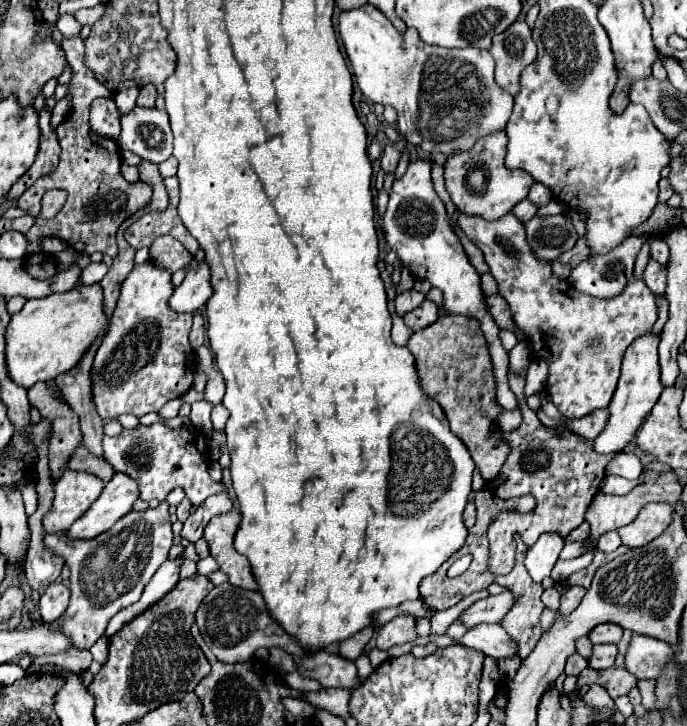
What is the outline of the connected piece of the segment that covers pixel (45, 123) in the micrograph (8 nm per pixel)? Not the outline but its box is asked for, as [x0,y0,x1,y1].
[9,105,61,199]

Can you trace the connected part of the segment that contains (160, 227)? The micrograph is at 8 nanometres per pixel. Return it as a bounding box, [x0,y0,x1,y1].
[125,177,191,249]

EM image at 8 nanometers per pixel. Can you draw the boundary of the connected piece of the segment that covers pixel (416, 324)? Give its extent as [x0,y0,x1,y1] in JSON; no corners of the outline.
[403,299,439,331]

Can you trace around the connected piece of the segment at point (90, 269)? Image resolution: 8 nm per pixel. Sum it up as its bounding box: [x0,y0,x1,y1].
[80,262,108,285]

